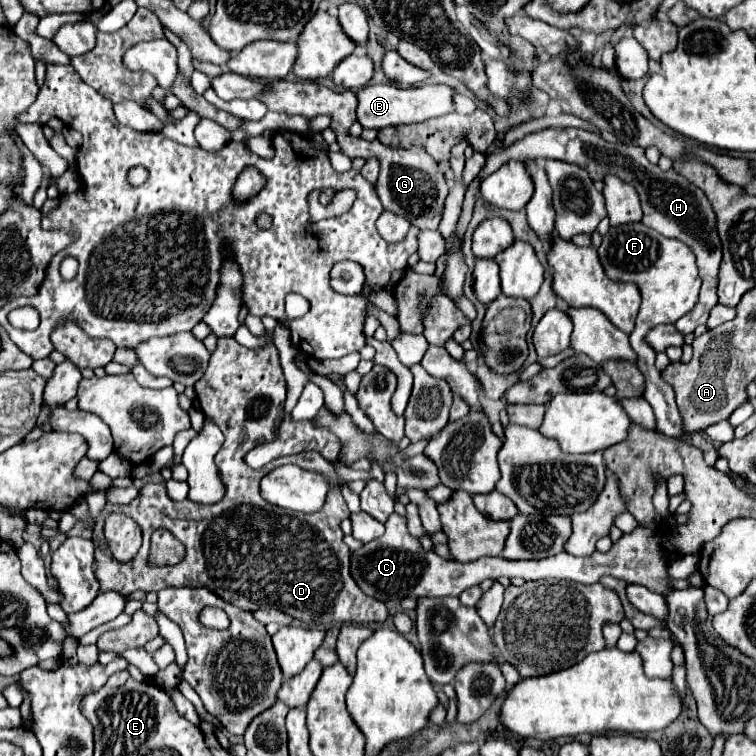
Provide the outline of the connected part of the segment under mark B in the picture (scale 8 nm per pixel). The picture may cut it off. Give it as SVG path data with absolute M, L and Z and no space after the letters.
M366 85L358 93L358 123L364 129L384 129L410 123L422 123L436 115L446 115L454 111L454 91L448 85L422 85L422 87L394 87L394 85Z

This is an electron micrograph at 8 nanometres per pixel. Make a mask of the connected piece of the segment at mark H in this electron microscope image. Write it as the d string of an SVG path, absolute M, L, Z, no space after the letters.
M544 129L532 135L526 135L524 139L512 143L508 147L508 159L518 159L518 161L528 161L528 159L558 159L566 161L572 165L578 165L588 171L588 175L594 181L602 181L604 173L618 175L620 179L626 179L626 183L632 183L640 195L642 203L642 223L660 231L664 237L674 237L686 243L694 255L696 263L700 269L700 279L702 279L702 289L700 289L700 299L694 305L688 315L678 319L674 327L686 337L694 333L698 325L704 325L708 319L710 309L716 305L716 287L718 287L718 271L720 271L720 261L722 261L722 243L716 231L716 215L712 211L712 205L706 197L706 193L678 175L674 169L670 171L660 171L658 165L652 167L652 163L646 159L642 147L634 145L620 145L620 143L608 143L600 135L584 129Z

